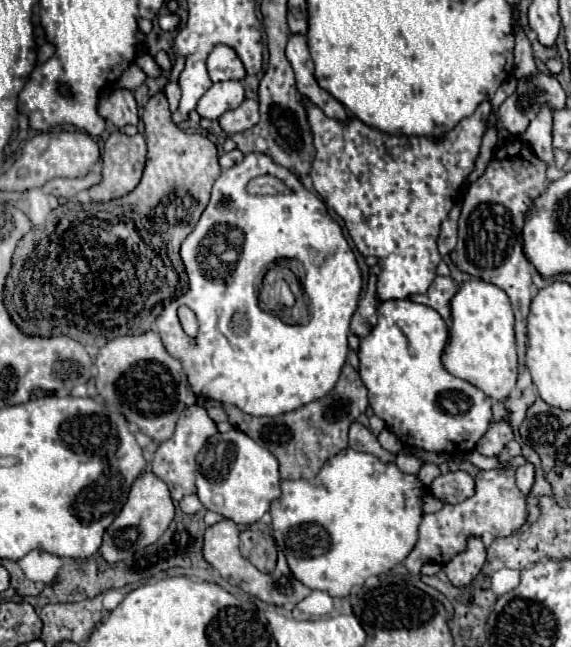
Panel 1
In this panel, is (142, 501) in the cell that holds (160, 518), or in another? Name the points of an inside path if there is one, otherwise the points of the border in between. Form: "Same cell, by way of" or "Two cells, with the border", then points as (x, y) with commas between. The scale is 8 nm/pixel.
Same cell, by way of (159, 503)

